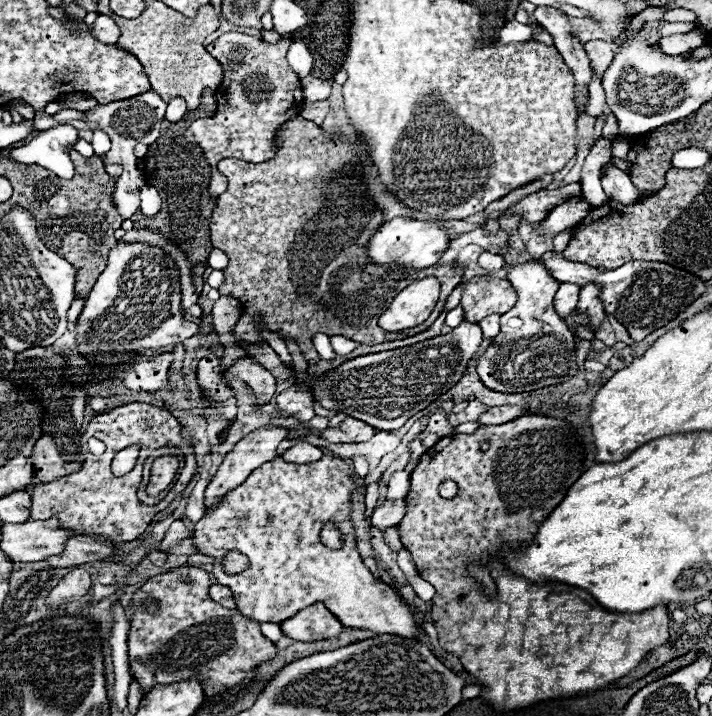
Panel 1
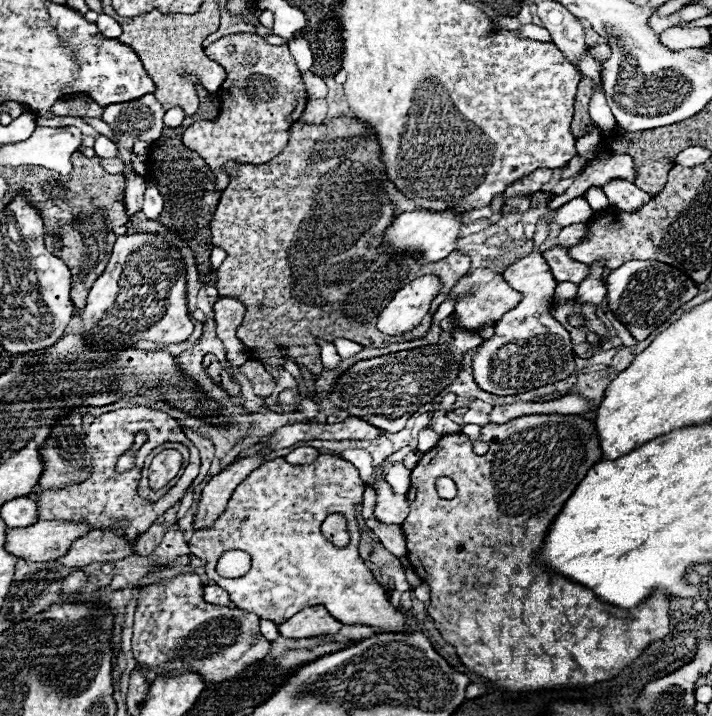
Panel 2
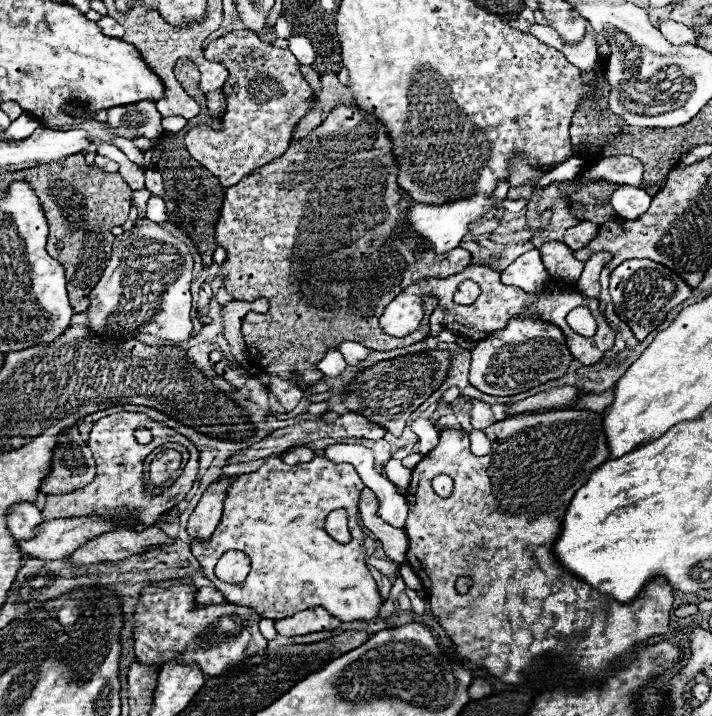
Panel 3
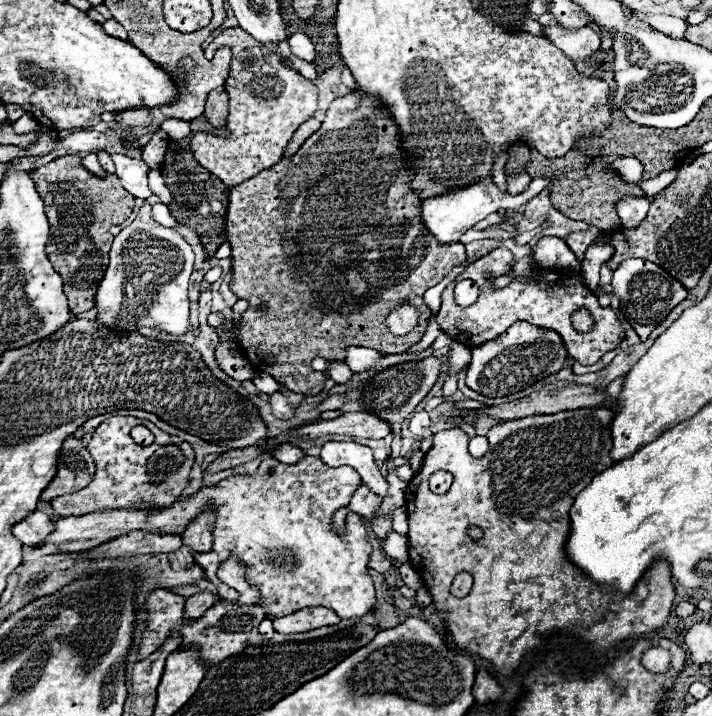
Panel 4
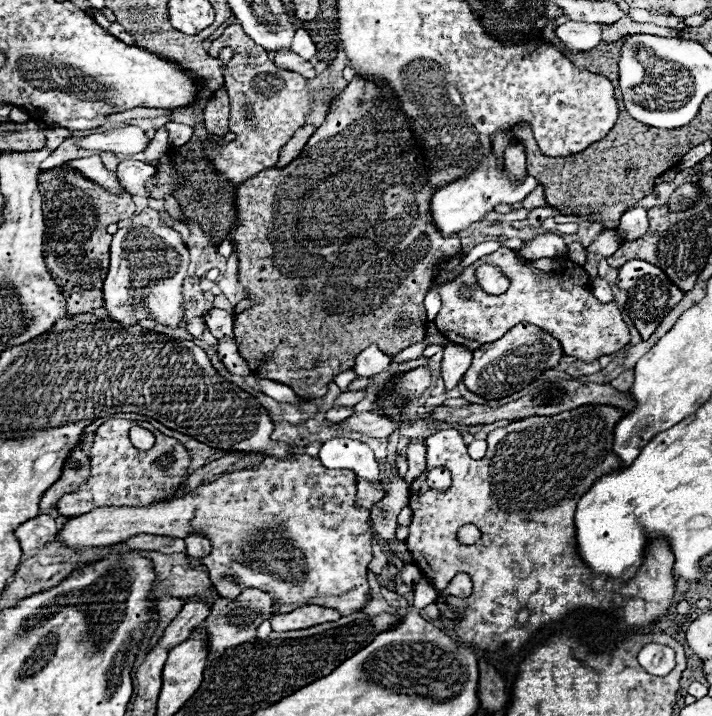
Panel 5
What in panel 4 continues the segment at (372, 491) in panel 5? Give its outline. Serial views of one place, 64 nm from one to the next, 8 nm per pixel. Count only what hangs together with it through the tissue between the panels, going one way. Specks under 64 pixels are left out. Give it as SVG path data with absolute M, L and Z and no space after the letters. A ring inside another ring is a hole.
M360 486L358 490L356 490L356 496L352 498L352 502L350 502L350 510L352 512L356 512L356 514L360 514L368 524L372 522L372 518L376 516L376 512L378 512L378 506L380 506L380 498L376 496L376 494L372 494L366 486Z

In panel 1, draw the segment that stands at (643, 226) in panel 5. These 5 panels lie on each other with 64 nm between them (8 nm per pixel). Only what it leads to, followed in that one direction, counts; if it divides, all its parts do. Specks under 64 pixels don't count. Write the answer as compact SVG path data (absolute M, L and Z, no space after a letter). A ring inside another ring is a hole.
M608 162L604 166L604 174L602 174L602 186L604 192L608 194L608 198L614 198L622 204L632 204L638 198L642 198L642 192L630 182L630 176L622 170L618 170L612 162Z

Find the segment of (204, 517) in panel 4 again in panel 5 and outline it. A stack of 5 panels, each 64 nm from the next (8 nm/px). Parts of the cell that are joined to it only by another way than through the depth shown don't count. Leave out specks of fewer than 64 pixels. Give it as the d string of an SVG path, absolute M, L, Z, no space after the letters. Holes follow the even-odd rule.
M198 532L188 534L188 536L184 538L184 542L186 542L188 556L190 556L192 560L200 560L200 558L204 558L204 556L210 554L210 540L208 540L204 534L198 534Z

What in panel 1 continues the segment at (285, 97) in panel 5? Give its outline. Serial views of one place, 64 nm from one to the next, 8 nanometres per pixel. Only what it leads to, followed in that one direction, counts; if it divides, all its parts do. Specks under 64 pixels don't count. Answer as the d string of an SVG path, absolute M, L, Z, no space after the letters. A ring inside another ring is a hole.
M226 32L206 46L206 50L224 68L224 80L216 90L218 108L214 116L194 120L186 130L186 138L198 142L210 162L210 198L218 198L226 192L228 186L228 180L216 168L220 160L236 158L252 164L266 162L274 154L276 130L290 118L298 116L304 94L300 88L300 78L286 62L290 44L292 40L288 38L280 40L278 44L266 44L264 40L242 32Z

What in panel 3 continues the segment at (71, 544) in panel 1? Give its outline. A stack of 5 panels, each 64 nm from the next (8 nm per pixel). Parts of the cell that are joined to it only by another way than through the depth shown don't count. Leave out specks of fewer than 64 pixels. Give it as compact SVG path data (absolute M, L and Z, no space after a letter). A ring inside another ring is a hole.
M158 526L146 528L142 532L114 530L114 532L106 532L106 534L100 534L84 542L78 550L72 552L70 558L66 558L66 562L72 562L72 566L88 566L96 562L116 562L132 554L142 554L148 550L148 546L164 546L170 542L172 538L168 538Z

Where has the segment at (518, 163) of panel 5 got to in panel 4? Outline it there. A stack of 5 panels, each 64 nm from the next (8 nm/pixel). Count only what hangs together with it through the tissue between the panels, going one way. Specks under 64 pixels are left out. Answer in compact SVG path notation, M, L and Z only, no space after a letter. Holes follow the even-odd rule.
M526 172L516 174L516 176L508 176L508 194L522 194L528 188L530 180L532 178Z

